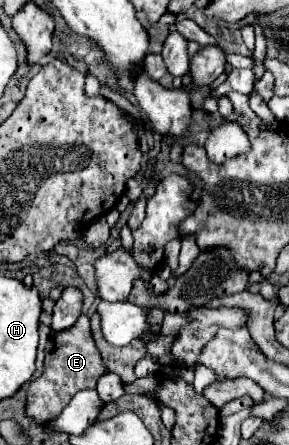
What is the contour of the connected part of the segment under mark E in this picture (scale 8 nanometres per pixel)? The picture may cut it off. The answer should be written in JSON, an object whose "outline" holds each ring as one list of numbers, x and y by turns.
{"outline":[[82,314,76,324,64,332,52,334,48,346,46,346,46,358,44,358,44,372,40,378,32,380,28,384,28,416,36,418,38,422,48,422,54,416,58,416,72,396,86,388,96,388,96,382,100,376,104,376,108,368,102,362,102,356,94,344,92,330,90,330,90,318]]}

